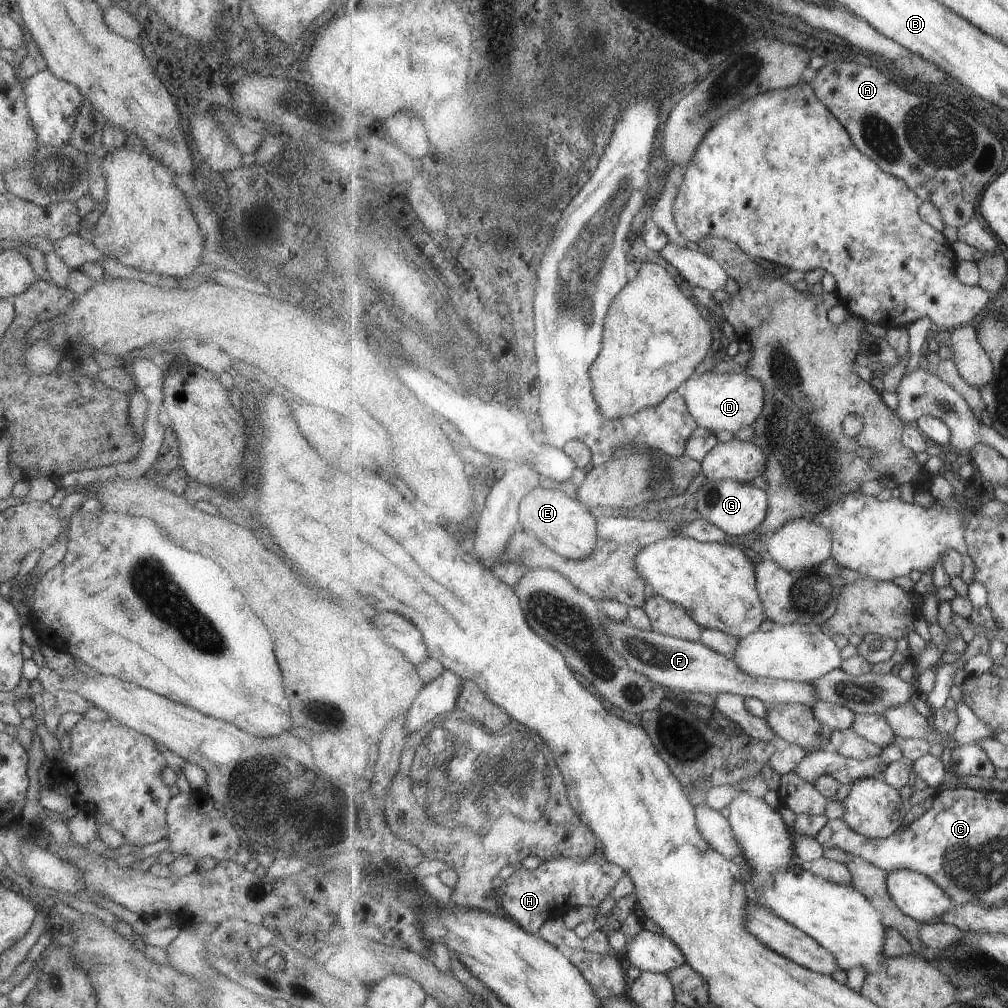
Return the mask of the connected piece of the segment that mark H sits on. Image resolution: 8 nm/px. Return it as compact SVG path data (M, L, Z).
M597 840L597 850L587 858L553 858L542 861L533 870L521 867L502 880L496 895L503 914L512 917L531 934L537 935L550 918L563 916L569 910L581 906L599 906L626 873L621 866L611 864L605 858L603 846Z

